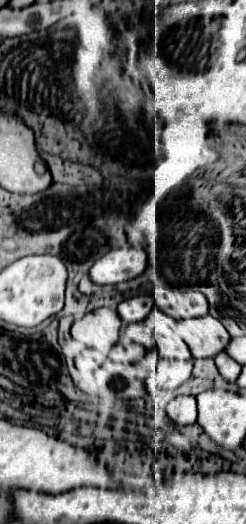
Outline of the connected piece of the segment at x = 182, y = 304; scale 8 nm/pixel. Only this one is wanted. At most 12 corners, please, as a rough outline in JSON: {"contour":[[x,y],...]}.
{"contour":[[163,280],[155,304],[171,318],[197,318],[209,306],[201,292],[181,292]]}

